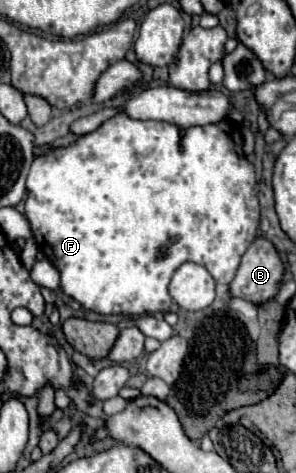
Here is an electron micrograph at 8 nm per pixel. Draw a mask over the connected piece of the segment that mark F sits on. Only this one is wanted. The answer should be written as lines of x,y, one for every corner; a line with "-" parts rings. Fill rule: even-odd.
117,115
105,121
99,129
77,137
67,147
55,147
39,157
35,157
29,177
27,177
27,199
25,199
25,217
31,225
33,237
39,251
59,269
61,285
59,289
81,303
81,307
101,313
101,315
121,315
121,317
143,317
155,313
167,313
171,307
171,295
167,291
171,275
185,261
203,265
219,285
229,285
235,277
245,249
255,241
259,229
259,199
257,199
257,181
255,165
247,161
243,153
243,135
241,125
223,119
209,125
193,125
183,135
179,135
177,125
165,121
135,121
127,115

